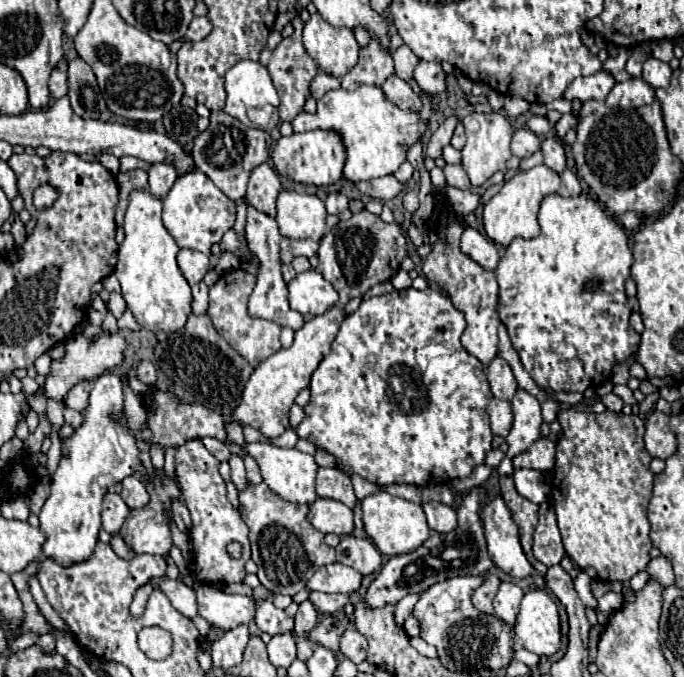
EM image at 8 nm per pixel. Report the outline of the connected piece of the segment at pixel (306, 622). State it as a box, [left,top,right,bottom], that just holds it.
[294,600,318,636]

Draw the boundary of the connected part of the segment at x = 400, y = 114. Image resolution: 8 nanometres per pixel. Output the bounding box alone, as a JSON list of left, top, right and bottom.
[292,86,428,184]

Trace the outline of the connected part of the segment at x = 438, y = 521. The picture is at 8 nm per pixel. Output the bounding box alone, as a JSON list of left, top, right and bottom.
[424,502,456,534]

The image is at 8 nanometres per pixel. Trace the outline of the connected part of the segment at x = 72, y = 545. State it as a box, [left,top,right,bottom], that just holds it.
[38,372,144,568]

